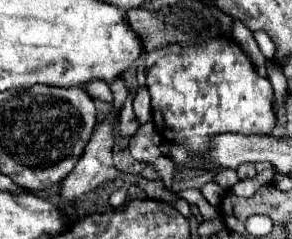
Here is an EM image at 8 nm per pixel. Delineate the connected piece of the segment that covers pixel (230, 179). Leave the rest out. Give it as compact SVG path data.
M223 169L223 171L215 177L215 183L219 183L223 189L233 187L237 181L239 181L239 177L237 177L237 173L231 171L231 169Z

